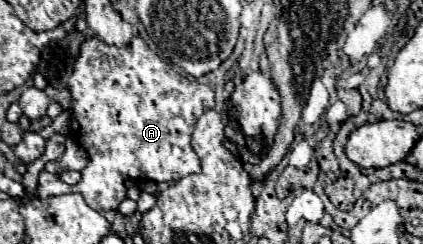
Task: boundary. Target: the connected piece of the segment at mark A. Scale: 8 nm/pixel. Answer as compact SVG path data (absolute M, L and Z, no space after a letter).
M86 35L84 45L74 63L74 73L68 79L68 91L72 95L72 131L78 143L88 151L88 165L82 171L82 179L76 185L64 183L57 175L40 171L36 197L46 199L50 195L80 193L86 203L96 211L118 209L126 195L126 179L150 179L156 183L180 181L190 173L200 173L200 159L190 145L190 135L198 117L214 107L214 91L198 81L190 81L184 73L174 69L150 51L146 41L138 35L124 47L112 47L100 41L96 35Z

